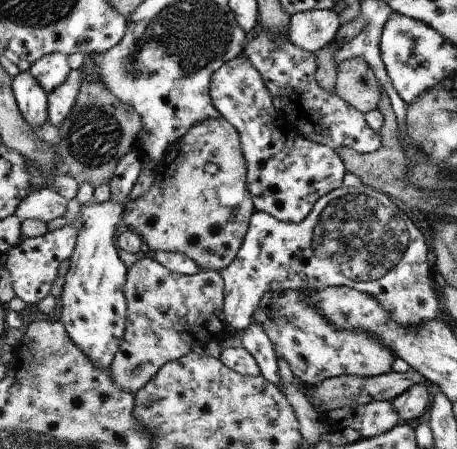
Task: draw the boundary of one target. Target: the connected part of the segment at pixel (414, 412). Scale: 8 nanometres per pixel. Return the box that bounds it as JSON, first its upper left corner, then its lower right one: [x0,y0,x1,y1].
[392,384,431,423]

